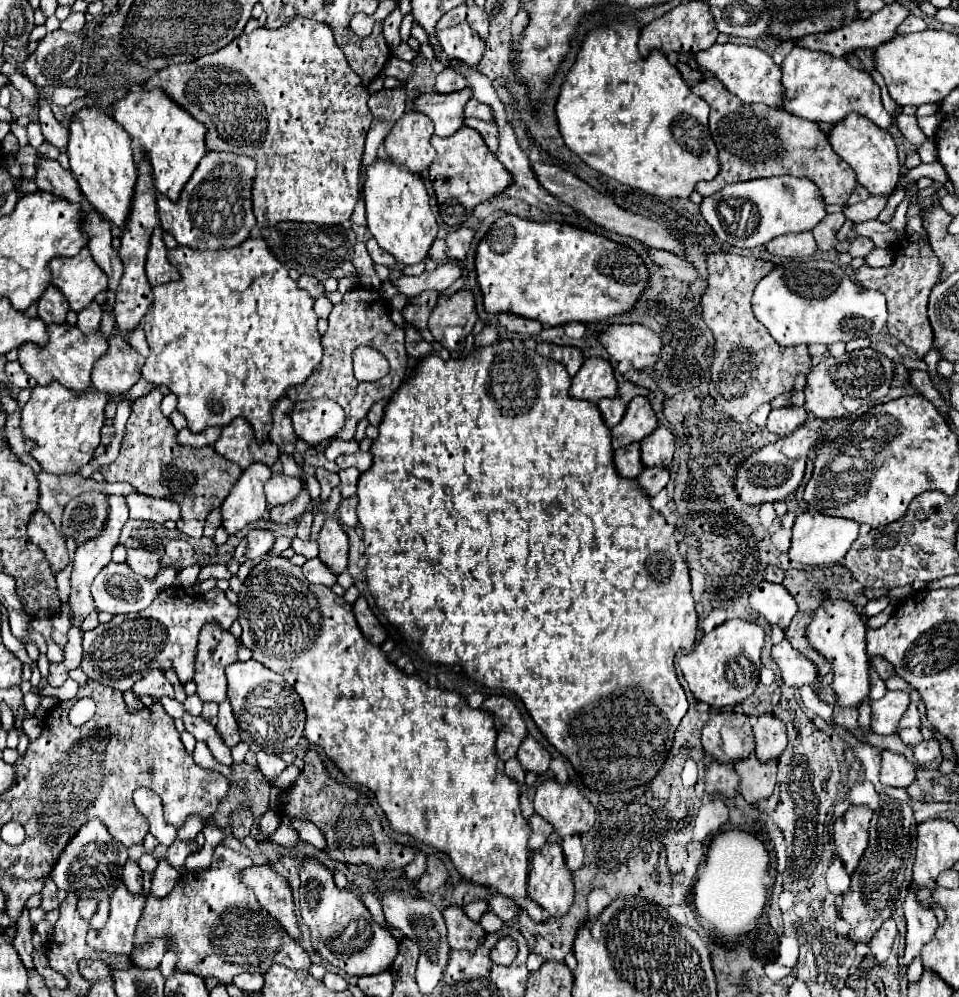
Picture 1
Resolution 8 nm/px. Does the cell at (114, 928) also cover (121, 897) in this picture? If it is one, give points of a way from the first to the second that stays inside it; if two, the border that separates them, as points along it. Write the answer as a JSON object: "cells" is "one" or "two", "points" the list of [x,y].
{"cells":"one","points":[[124,912]]}

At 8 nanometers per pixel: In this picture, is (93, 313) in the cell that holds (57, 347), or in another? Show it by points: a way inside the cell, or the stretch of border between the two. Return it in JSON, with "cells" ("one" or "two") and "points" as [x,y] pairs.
{"cells":"two","points":[[76,325],[83,333],[85,333],[85,335],[89,335],[89,333],[94,333],[95,331],[97,331],[98,328],[100,328]]}

